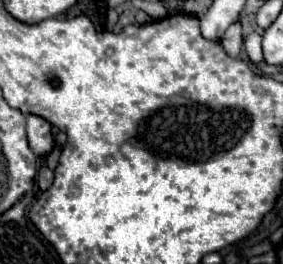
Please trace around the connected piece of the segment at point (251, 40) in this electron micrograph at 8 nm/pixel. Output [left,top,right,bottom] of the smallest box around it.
[244,33,264,63]

